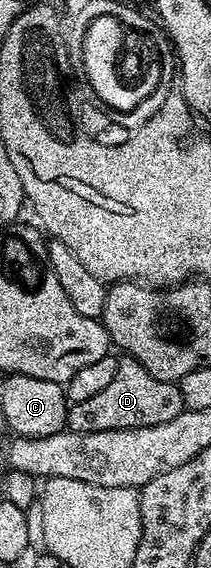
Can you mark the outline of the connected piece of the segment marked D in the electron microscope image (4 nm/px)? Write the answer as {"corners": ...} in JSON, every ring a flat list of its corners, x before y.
{"corners":[[121,357,117,361,115,378,96,397,70,406,67,427,71,431,122,431,132,427,150,427,163,425,171,421,171,417,179,417,184,410,181,388,177,383,159,381,159,377,151,377,137,359]]}

